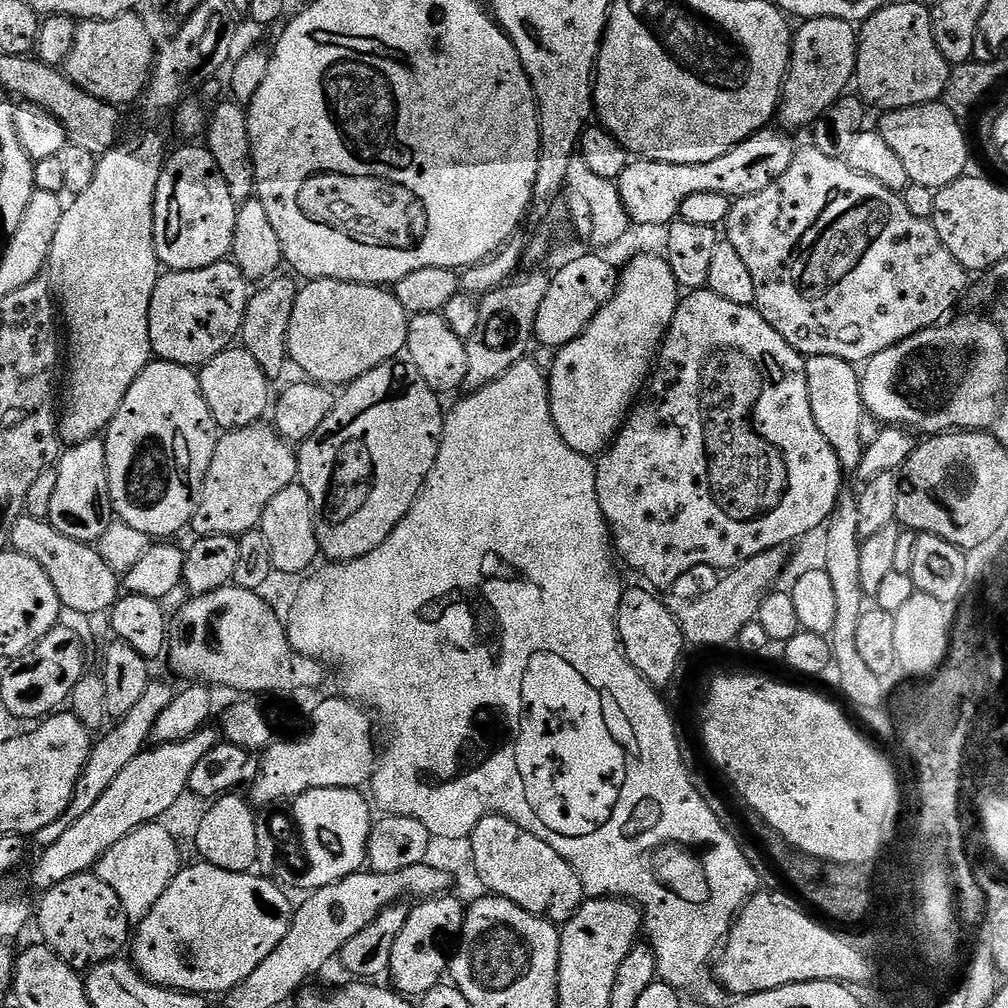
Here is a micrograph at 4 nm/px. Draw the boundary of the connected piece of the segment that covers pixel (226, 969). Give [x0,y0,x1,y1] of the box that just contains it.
[130,862,294,994]

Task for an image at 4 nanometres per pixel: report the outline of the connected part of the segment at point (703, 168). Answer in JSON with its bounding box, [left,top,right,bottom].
[616,131,797,228]

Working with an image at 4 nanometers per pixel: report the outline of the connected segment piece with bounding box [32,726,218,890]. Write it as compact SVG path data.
M205 726L182 742L149 746L137 754L124 767L122 774L114 778L114 782L106 789L106 794L102 794L102 798L95 803L94 808L71 826L58 842L39 853L40 861L32 872L33 882L40 890L47 890L66 878L92 872L102 854L110 850L110 846L122 842L126 834L138 830L143 824L151 824L164 818L160 816L166 815L183 796L186 796L190 773L194 766L198 766L198 761L217 742L217 729Z

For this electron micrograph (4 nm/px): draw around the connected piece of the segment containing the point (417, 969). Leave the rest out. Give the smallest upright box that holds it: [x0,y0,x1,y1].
[387,895,466,998]

